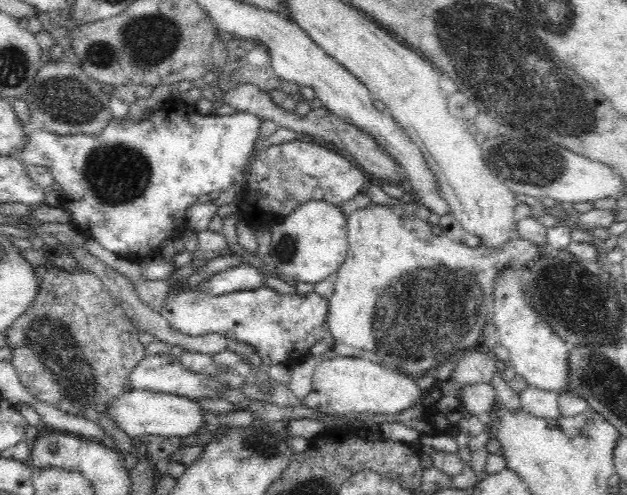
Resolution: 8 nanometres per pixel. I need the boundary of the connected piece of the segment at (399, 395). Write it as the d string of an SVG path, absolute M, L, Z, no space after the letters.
M337 356L325 359L312 376L309 394L301 399L301 406L310 408L325 414L348 415L351 413L376 413L376 414L399 414L406 408L413 406L420 397L420 390L417 387L415 378L401 373L399 370L392 370L380 362L373 363L369 359Z

